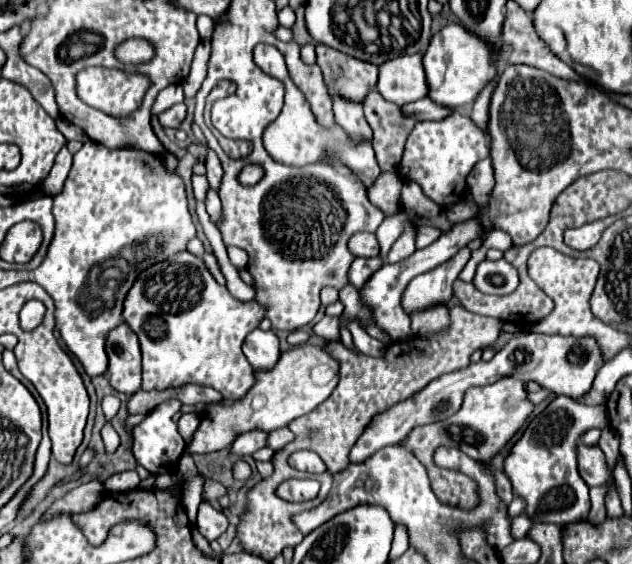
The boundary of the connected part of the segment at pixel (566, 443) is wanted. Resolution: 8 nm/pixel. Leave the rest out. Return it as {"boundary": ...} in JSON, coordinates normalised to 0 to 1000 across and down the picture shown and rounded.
{"boundary":[[[902,702],[877,706],[867,723],[839,748],[826,777],[801,809],[797,837],[807,848],[813,872],[832,887],[829,908],[842,918],[842,926],[892,933],[930,918],[934,879],[930,862],[915,840],[911,791],[924,766],[934,759],[954,761],[959,755],[962,730],[956,720],[930,720]]]}

